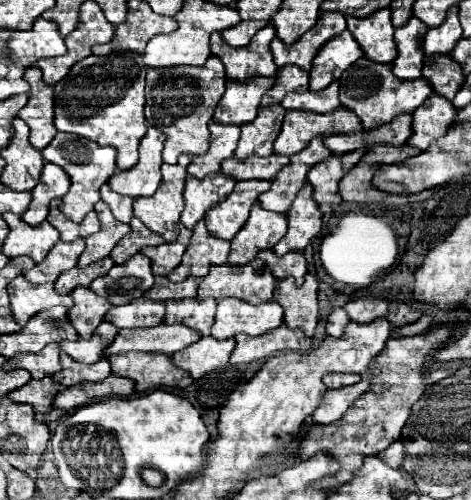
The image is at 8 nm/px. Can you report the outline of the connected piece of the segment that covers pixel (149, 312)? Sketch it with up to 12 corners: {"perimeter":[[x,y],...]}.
{"perimeter":[[138,299],[112,307],[104,321],[118,329],[154,327],[164,303]]}

